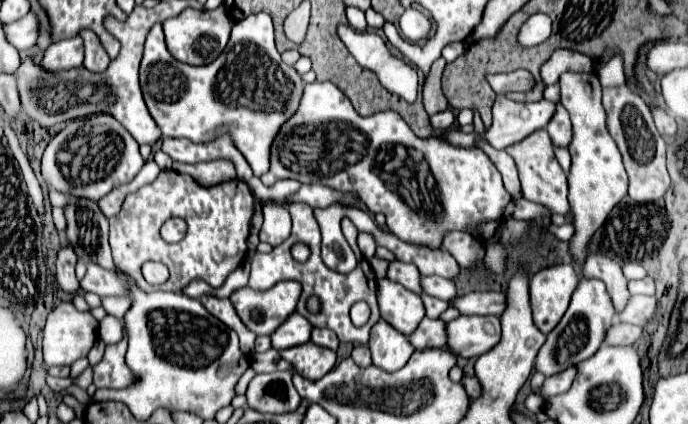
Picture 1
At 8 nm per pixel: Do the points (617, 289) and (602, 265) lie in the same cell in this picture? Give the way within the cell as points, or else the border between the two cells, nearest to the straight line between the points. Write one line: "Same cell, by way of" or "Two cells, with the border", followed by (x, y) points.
Same cell, by way of (616, 275)

